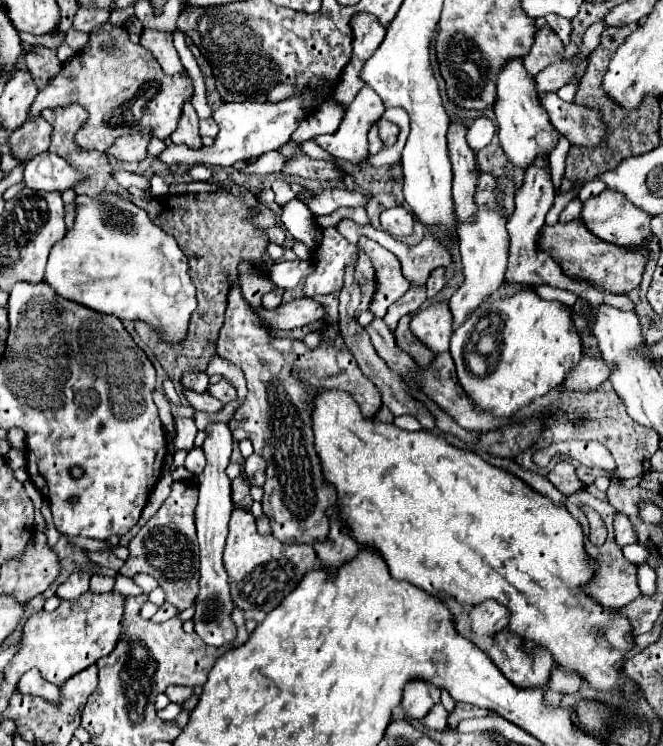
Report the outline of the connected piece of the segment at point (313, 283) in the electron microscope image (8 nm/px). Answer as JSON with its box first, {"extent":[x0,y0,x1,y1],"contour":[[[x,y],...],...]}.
{"extent":[304,226,358,296],"contour":[[[336,226],[324,228],[322,242],[312,252],[314,272],[304,280],[304,296],[340,291],[345,268],[358,262],[358,252],[358,244],[350,244]]]}

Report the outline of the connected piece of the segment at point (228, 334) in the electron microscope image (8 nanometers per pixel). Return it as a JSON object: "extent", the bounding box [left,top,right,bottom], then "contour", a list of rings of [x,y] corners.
{"extent":[216,288,382,544],"contour":[[[232,288],[228,294],[226,320],[216,350],[220,358],[242,368],[248,380],[246,400],[228,426],[234,442],[250,440],[254,452],[262,454],[268,462],[262,508],[270,518],[272,534],[280,542],[290,544],[324,542],[330,532],[326,510],[336,502],[336,490],[324,482],[320,460],[312,444],[312,394],[318,388],[346,390],[360,404],[362,414],[372,418],[382,406],[378,388],[362,374],[340,336],[334,342],[320,342],[316,350],[306,348],[300,340],[290,340],[290,346],[276,346],[268,328],[260,322],[238,288]]]}

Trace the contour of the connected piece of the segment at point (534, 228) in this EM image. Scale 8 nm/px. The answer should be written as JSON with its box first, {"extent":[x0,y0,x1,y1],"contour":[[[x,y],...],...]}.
{"extent":[504,158,634,312],"contour":[[[538,158],[538,162],[534,162],[534,166],[530,166],[530,170],[526,170],[524,184],[516,194],[516,210],[510,218],[510,222],[506,224],[508,236],[510,236],[510,246],[508,246],[510,256],[508,256],[508,270],[504,276],[504,284],[518,284],[518,286],[530,286],[530,288],[548,284],[548,286],[556,286],[556,288],[574,292],[578,298],[585,299],[595,308],[600,304],[609,304],[622,311],[634,312],[634,304],[627,295],[602,292],[584,281],[576,281],[564,276],[560,266],[556,266],[554,260],[550,258],[550,254],[536,248],[540,228],[544,226],[544,218],[554,204],[554,196],[556,196],[556,190],[552,186],[552,178],[550,178],[550,160]]]}

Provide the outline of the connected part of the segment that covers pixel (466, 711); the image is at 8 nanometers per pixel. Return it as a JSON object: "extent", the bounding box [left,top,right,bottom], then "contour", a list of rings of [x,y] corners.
{"extent":[448,702,490,730],"contour":[[[456,702],[454,710],[448,716],[448,728],[450,730],[456,730],[460,720],[464,720],[464,718],[476,718],[476,716],[488,716],[488,714],[490,712],[486,712],[486,710],[478,708],[478,706],[470,706],[470,704],[464,704],[464,702]]]}

